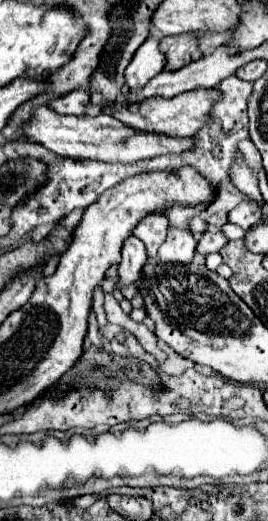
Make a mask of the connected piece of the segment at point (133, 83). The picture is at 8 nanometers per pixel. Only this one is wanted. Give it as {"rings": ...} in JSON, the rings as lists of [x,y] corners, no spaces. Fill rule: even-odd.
{"rings":[[[147,37],[147,43],[135,51],[135,59],[131,59],[125,77],[129,89],[141,89],[149,79],[161,73],[165,67],[165,55],[159,51],[159,39]]]}

